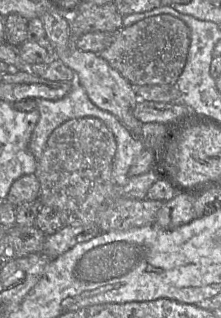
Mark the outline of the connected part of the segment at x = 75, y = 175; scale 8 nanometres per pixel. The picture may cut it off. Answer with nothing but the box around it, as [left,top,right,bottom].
[37,118,163,232]

